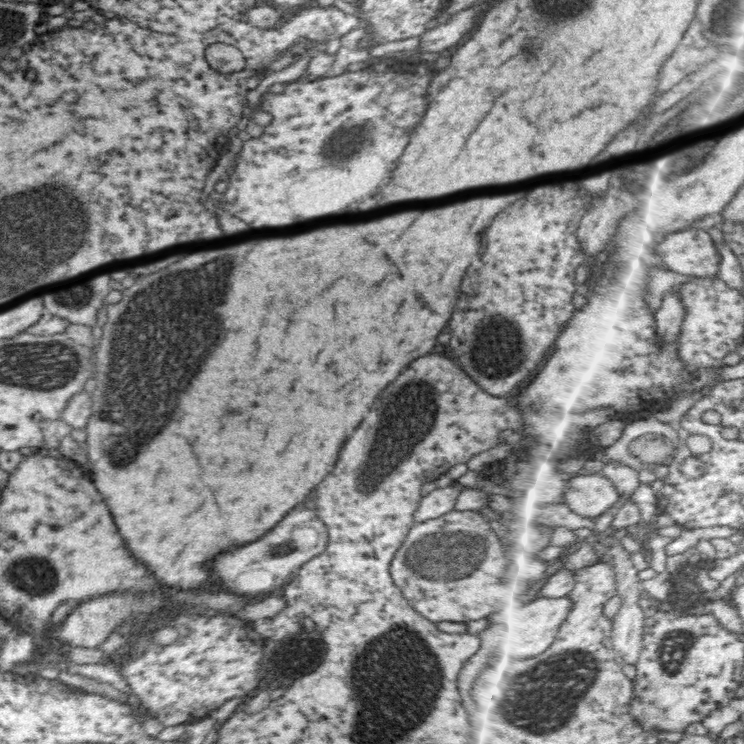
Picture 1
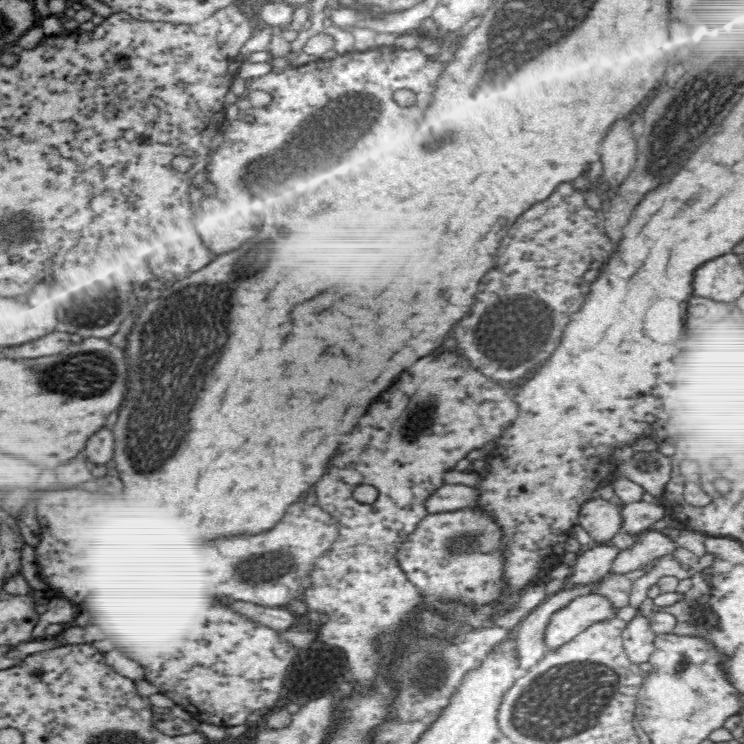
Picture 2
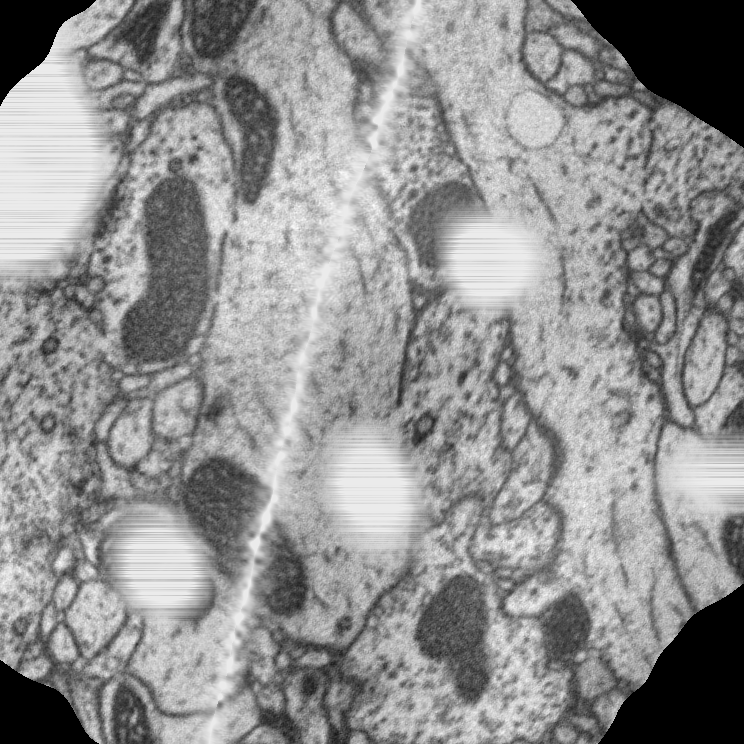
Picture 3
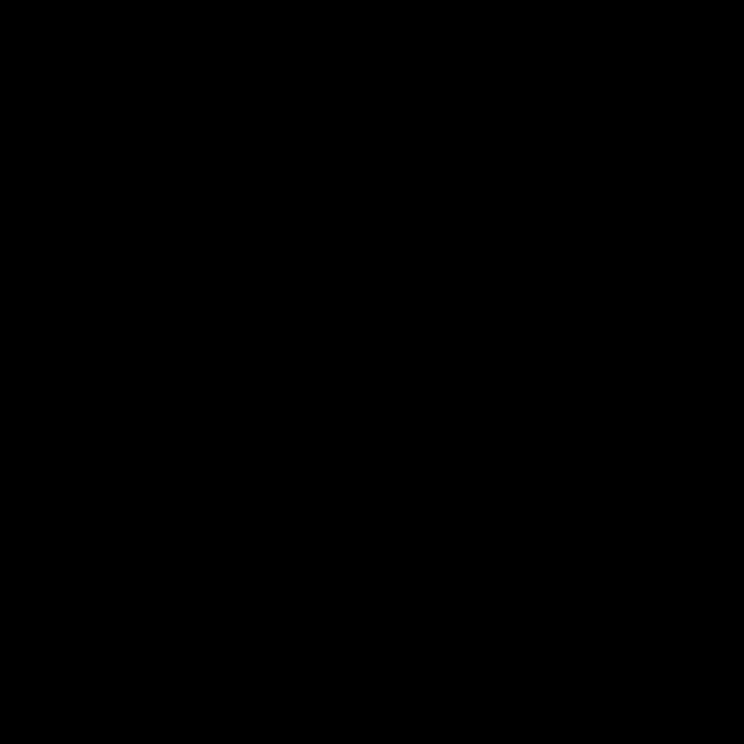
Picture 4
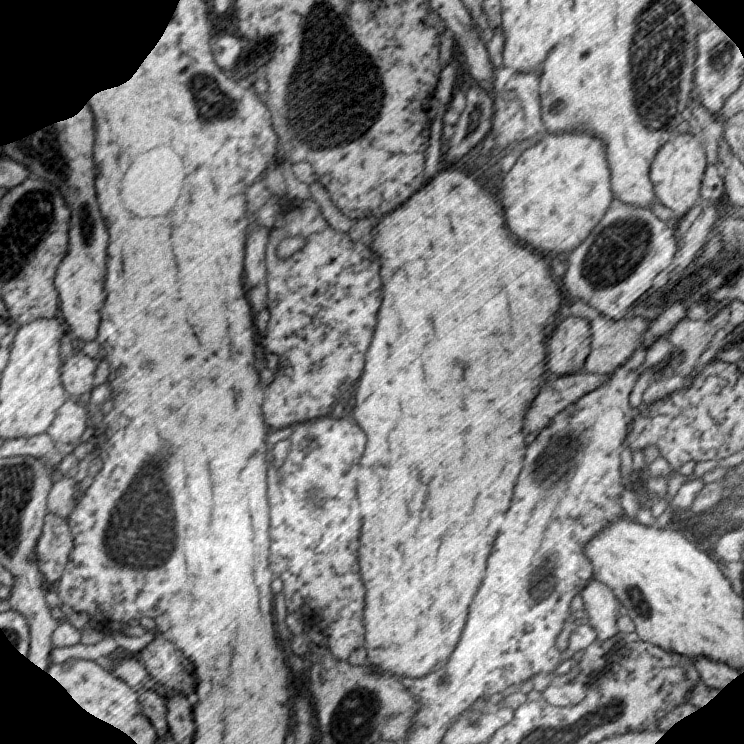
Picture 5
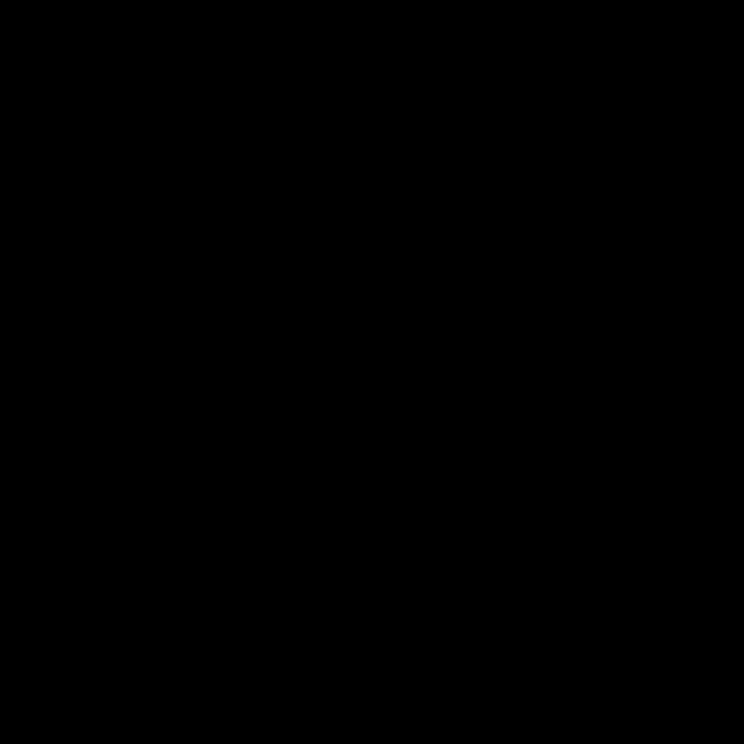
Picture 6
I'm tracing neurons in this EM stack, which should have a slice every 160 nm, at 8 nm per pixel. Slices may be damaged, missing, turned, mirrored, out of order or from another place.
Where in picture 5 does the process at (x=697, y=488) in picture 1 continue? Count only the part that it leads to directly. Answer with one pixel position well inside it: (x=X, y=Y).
(x=53, y=548)

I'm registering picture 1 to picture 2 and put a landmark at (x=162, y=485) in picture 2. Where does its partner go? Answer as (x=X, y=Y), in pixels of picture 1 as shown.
(x=146, y=471)

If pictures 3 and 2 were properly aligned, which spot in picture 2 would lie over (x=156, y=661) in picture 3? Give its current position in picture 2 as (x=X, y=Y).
(x=30, y=389)

